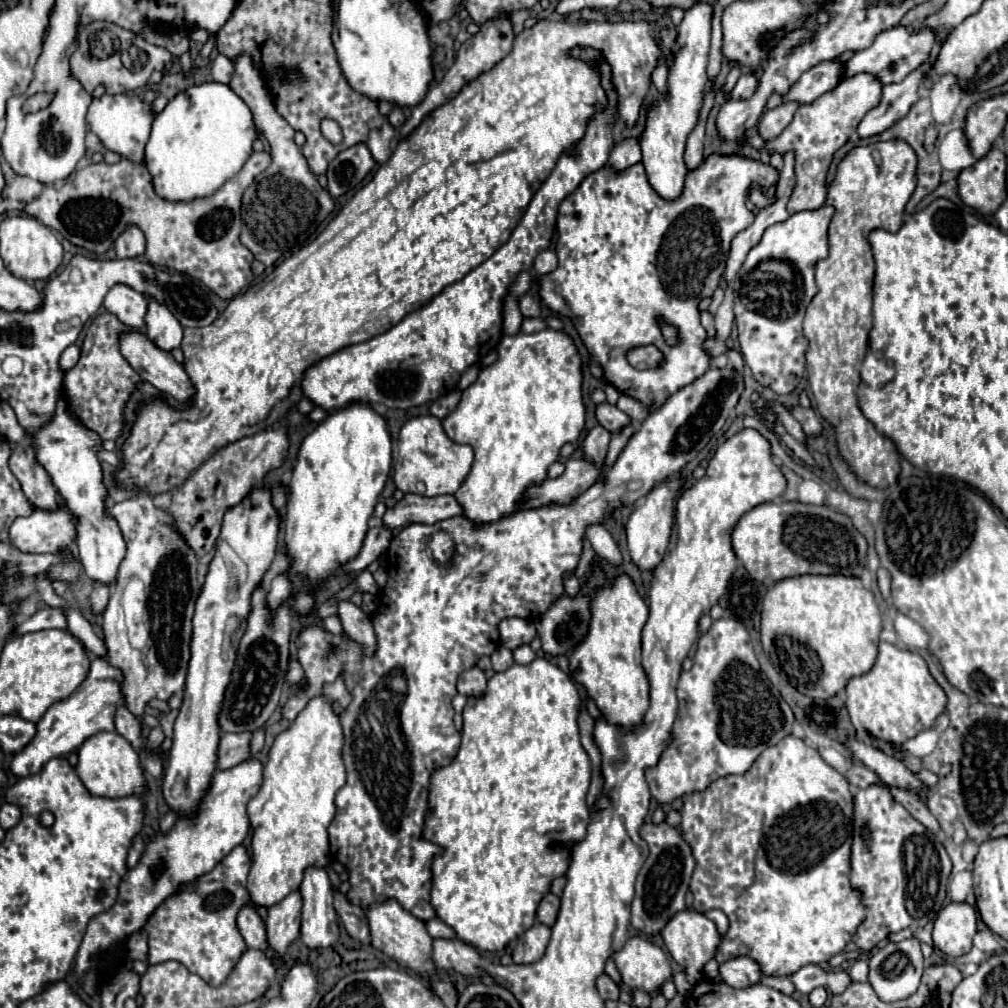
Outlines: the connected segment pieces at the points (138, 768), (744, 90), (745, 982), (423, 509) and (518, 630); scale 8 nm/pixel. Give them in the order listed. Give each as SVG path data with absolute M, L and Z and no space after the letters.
M99 731L91 735L81 747L79 747L79 761L77 761L77 773L83 785L89 793L105 795L105 797L125 797L127 793L135 793L139 785L143 785L145 793L145 775L141 757L131 747L131 743L119 735L117 731Z
M743 73L731 93L731 99L751 99L753 93L757 91L757 79L755 75L749 75L749 73Z
M735 957L735 959L721 963L719 975L727 985L737 987L737 989L751 987L751 985L759 983L759 979L761 979L759 965L755 965L755 961L751 961L751 957Z
M407 493L395 507L387 509L383 515L383 527L395 531L405 527L407 523L427 523L433 525L437 521L461 515L461 507L453 495L439 497L419 497L415 493Z
M509 617L499 623L499 639L501 645L507 649L517 649L521 645L529 645L535 637L535 625L519 619L519 617Z

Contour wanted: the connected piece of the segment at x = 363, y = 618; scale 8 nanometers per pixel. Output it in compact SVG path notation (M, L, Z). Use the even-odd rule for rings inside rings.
M339 601L337 603L337 615L341 619L343 631L353 639L359 641L367 653L375 651L375 633L369 621L369 615L361 611L361 607L357 607L351 601Z

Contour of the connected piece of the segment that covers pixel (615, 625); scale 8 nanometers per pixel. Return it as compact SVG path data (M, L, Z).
M627 573L617 575L611 585L601 587L591 597L591 621L587 635L569 657L569 669L573 679L587 689L587 695L597 703L599 711L607 717L607 721L615 721L615 725L639 725L643 713L649 707L649 681L641 667L641 629L647 623L647 615L647 605L639 597L633 579Z

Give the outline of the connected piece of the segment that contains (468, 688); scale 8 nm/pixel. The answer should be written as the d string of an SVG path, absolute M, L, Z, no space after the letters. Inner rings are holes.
M471 667L459 675L457 691L465 697L471 697L471 695L477 697L485 691L485 687L487 687L487 677L479 667Z

